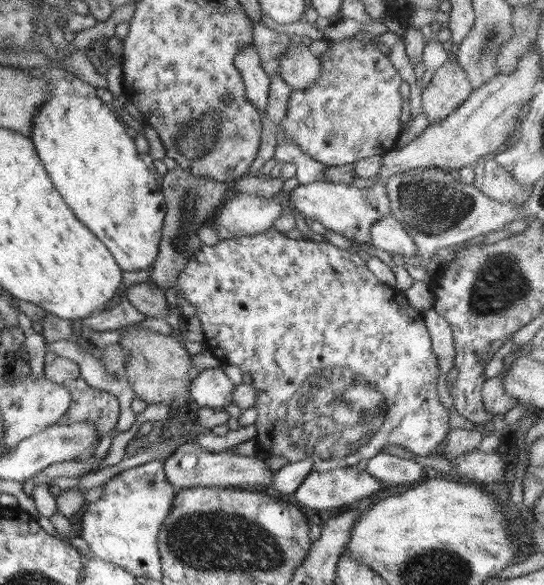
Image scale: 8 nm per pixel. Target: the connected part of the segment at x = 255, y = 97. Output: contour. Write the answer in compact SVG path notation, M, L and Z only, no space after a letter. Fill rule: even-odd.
M245 46L237 52L234 64L245 81L246 98L264 116L269 97L270 75L261 67L257 50L251 46Z

